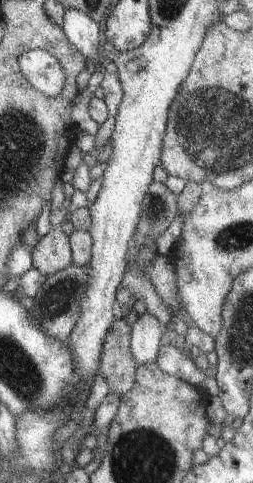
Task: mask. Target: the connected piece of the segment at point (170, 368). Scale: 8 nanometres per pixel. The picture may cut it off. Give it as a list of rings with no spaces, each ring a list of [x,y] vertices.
[[[166,343],[164,345],[160,344],[158,347],[154,361],[162,372],[194,385],[211,397],[217,396],[219,388],[215,377],[211,377],[205,371],[200,370],[192,363],[191,359],[190,356],[187,357],[184,352],[178,349],[176,345]]]

